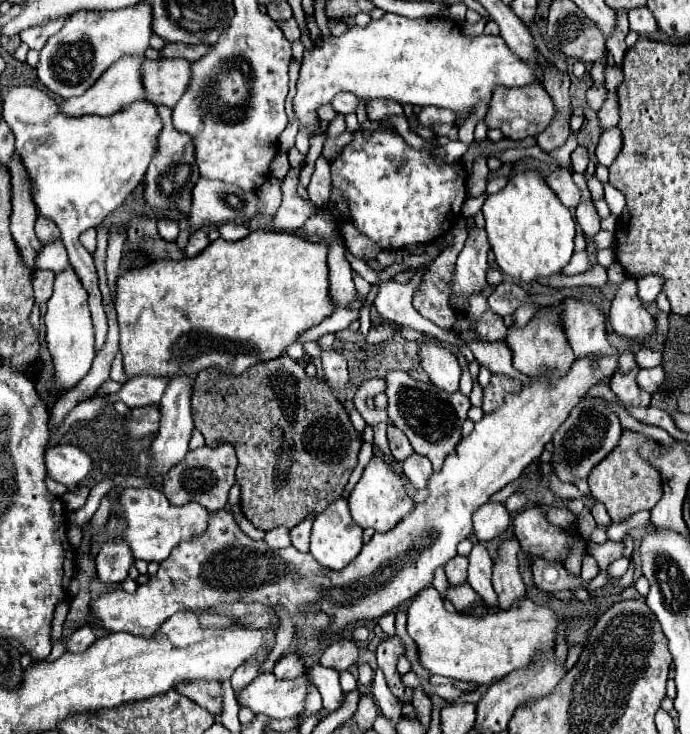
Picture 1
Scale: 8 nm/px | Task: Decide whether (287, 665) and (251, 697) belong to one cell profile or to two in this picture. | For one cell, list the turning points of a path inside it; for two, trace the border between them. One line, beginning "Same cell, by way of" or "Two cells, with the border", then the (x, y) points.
Two cells, with the border (272, 671), (273, 675), (275, 675), (275, 677), (280, 680), (291, 680), (300, 677), (303, 673), (307, 672)

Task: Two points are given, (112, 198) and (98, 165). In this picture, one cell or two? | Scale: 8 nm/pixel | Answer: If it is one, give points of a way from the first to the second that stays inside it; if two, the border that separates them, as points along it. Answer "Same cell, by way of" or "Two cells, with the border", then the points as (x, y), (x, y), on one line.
Same cell, by way of (96, 183)

